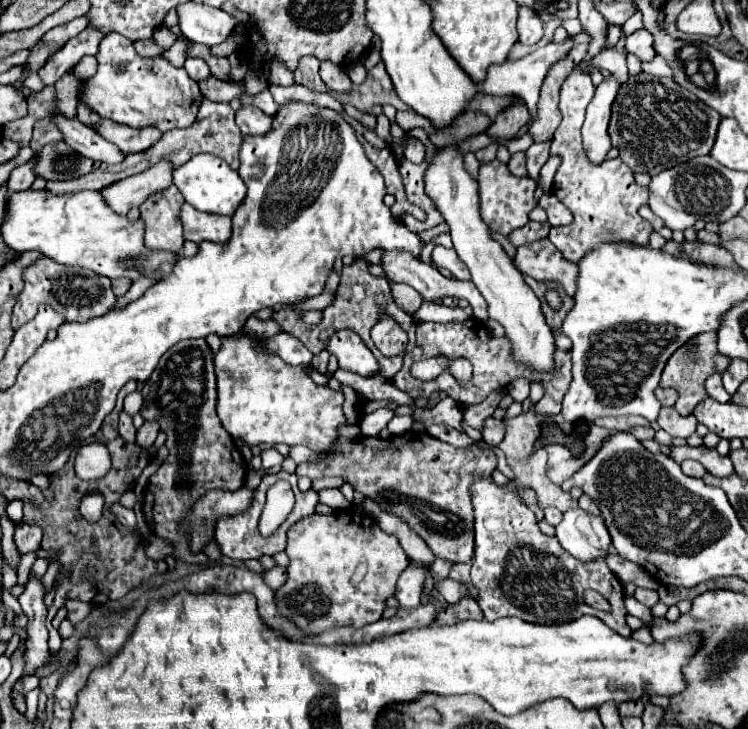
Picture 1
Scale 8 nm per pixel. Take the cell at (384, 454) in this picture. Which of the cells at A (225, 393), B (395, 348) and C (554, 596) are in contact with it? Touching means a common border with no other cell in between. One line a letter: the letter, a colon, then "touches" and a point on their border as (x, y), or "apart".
A: touches (331, 444)
B: apart
C: touches (473, 513)

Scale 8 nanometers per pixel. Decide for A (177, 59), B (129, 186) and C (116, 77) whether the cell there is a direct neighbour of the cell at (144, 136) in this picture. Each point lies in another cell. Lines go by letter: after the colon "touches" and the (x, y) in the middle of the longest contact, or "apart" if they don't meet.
A: apart
B: apart
C: touches (132, 126)

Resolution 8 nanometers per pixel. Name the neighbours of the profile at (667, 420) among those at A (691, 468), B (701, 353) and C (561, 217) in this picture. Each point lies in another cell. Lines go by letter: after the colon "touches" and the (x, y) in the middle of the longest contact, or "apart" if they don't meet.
A: apart
B: touches (679, 413)
C: apart

